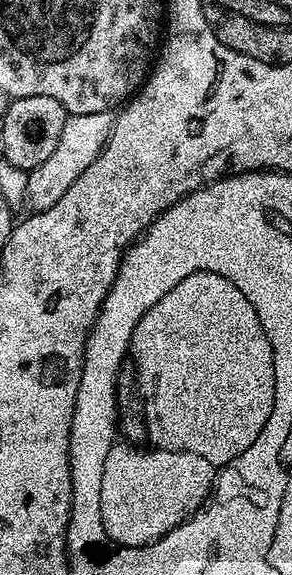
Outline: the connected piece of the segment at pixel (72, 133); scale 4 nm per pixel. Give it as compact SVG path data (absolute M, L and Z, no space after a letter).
M114 111L84 113L83 115L67 114L64 129L60 129L60 141L56 149L52 149L52 157L48 157L44 165L40 165L35 171L27 174L26 199L28 207L30 203L31 212L46 211L52 205L56 205L56 201L60 201L60 197L68 193L76 177L80 177L80 173L84 173L84 169L88 169L88 165L96 161L96 157L106 146L110 131L114 128L114 117Z

